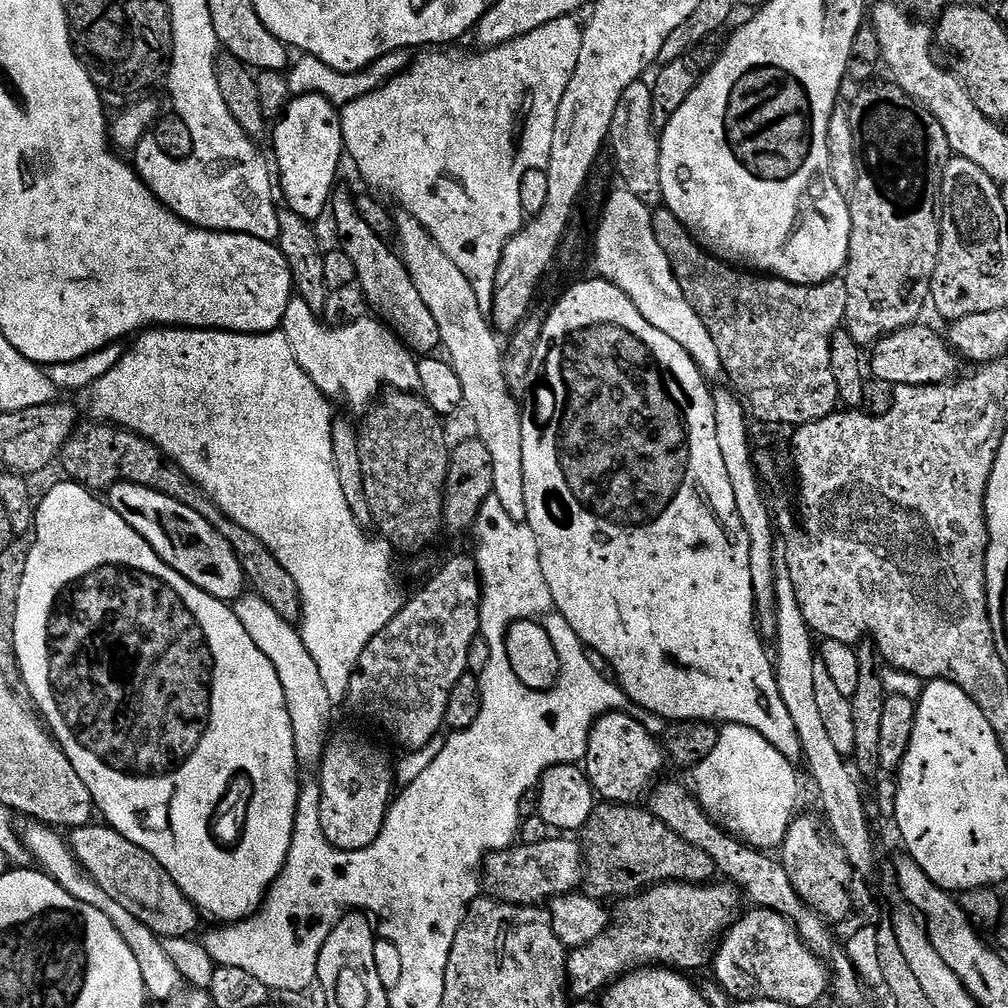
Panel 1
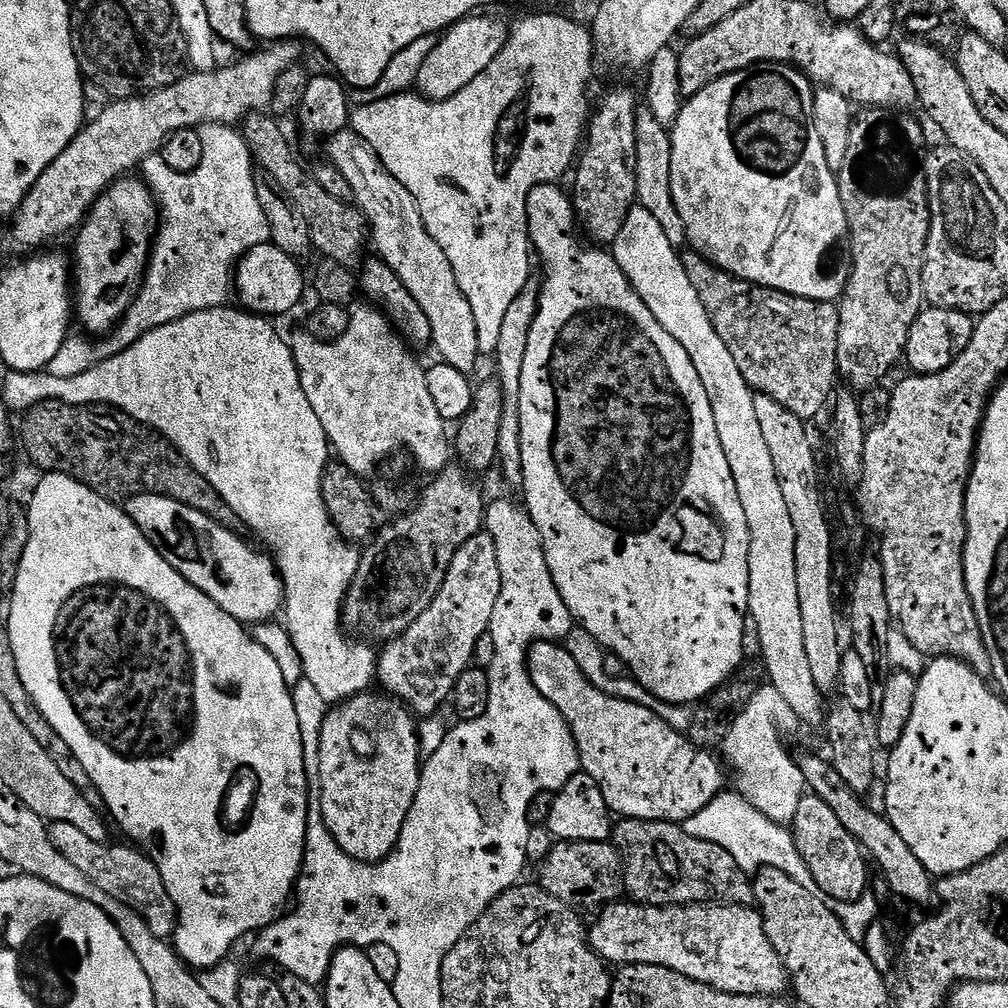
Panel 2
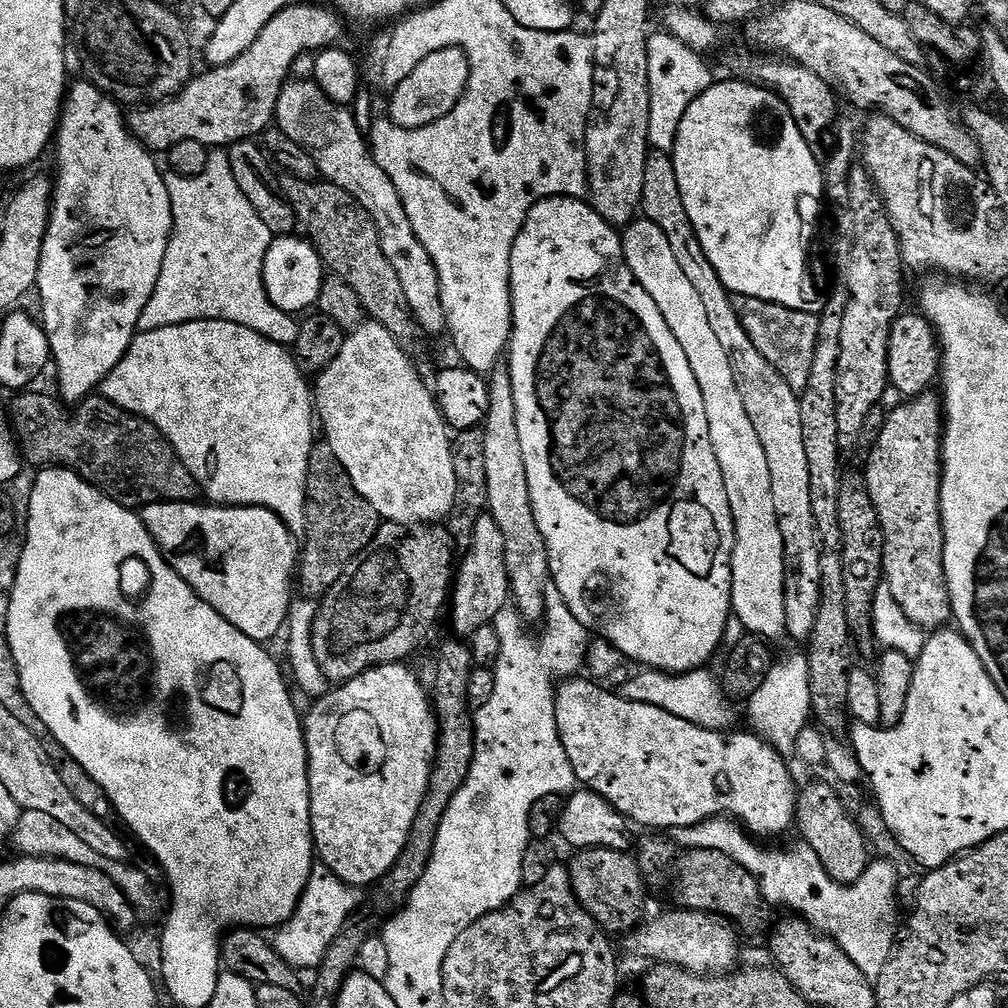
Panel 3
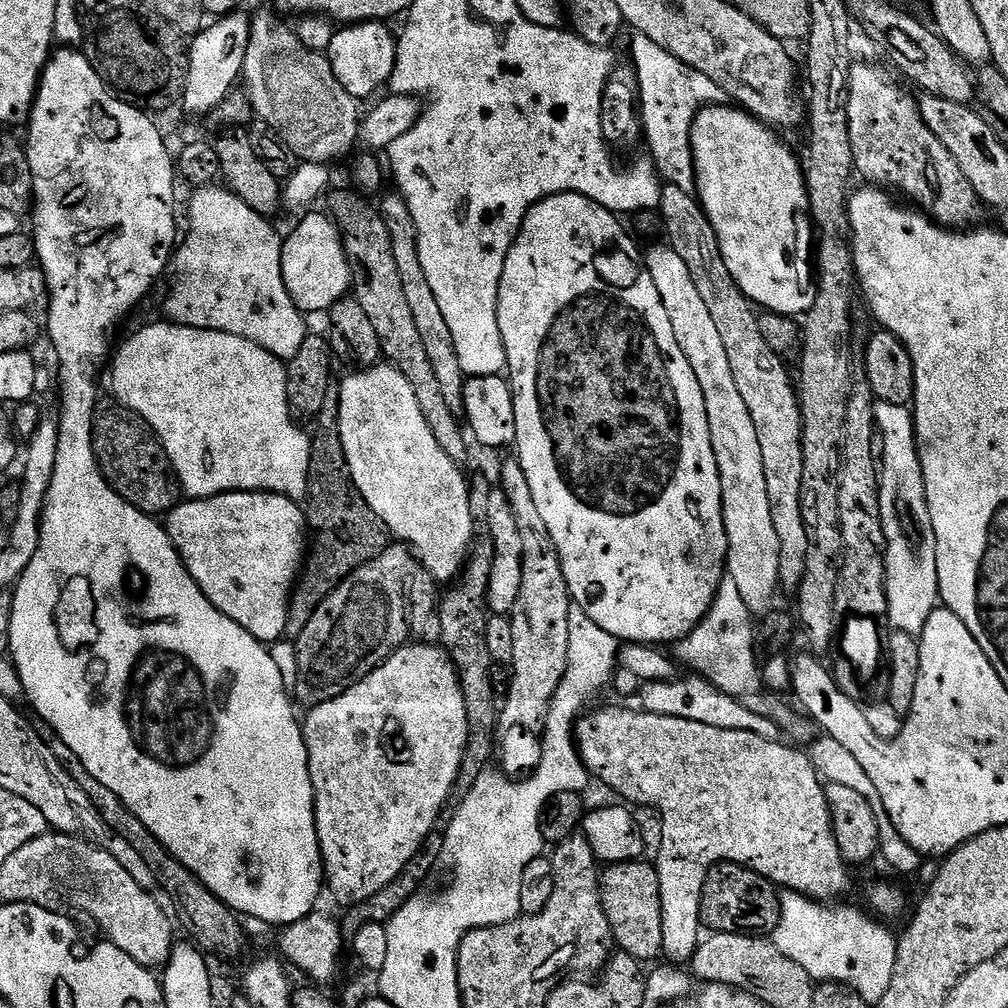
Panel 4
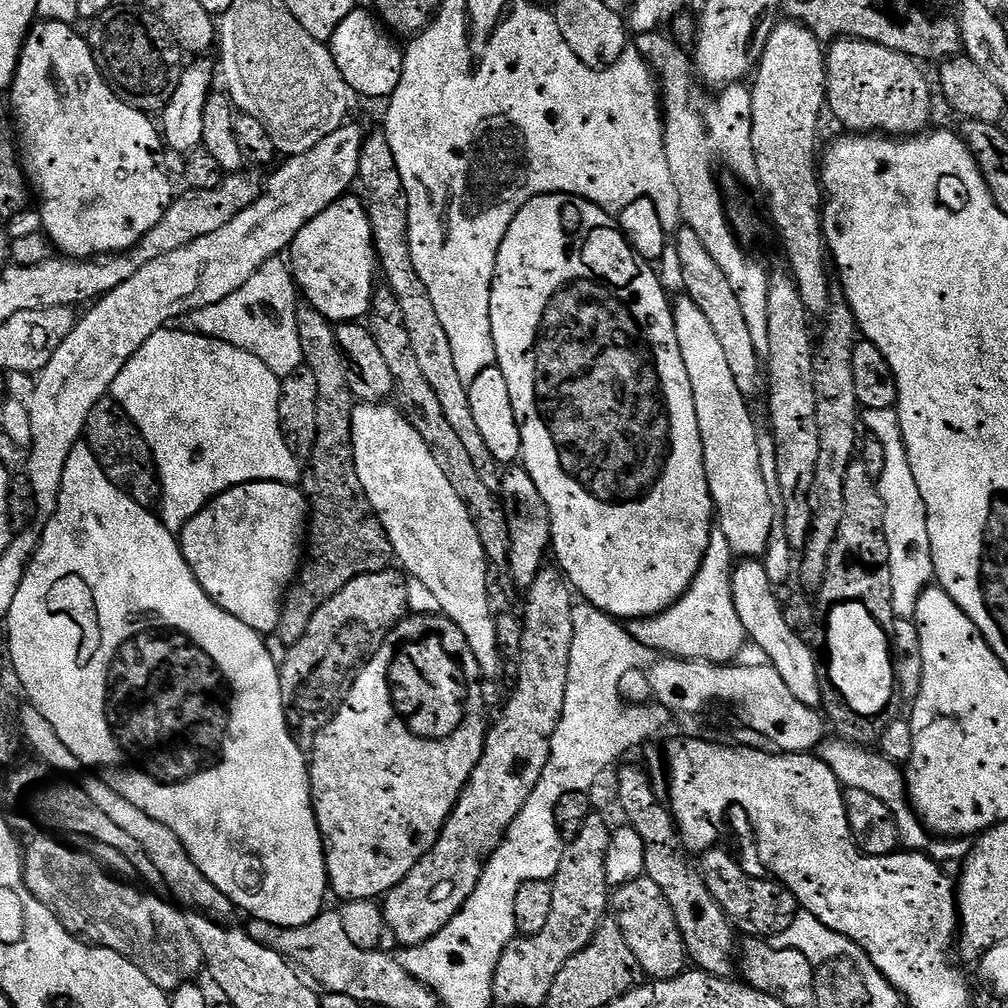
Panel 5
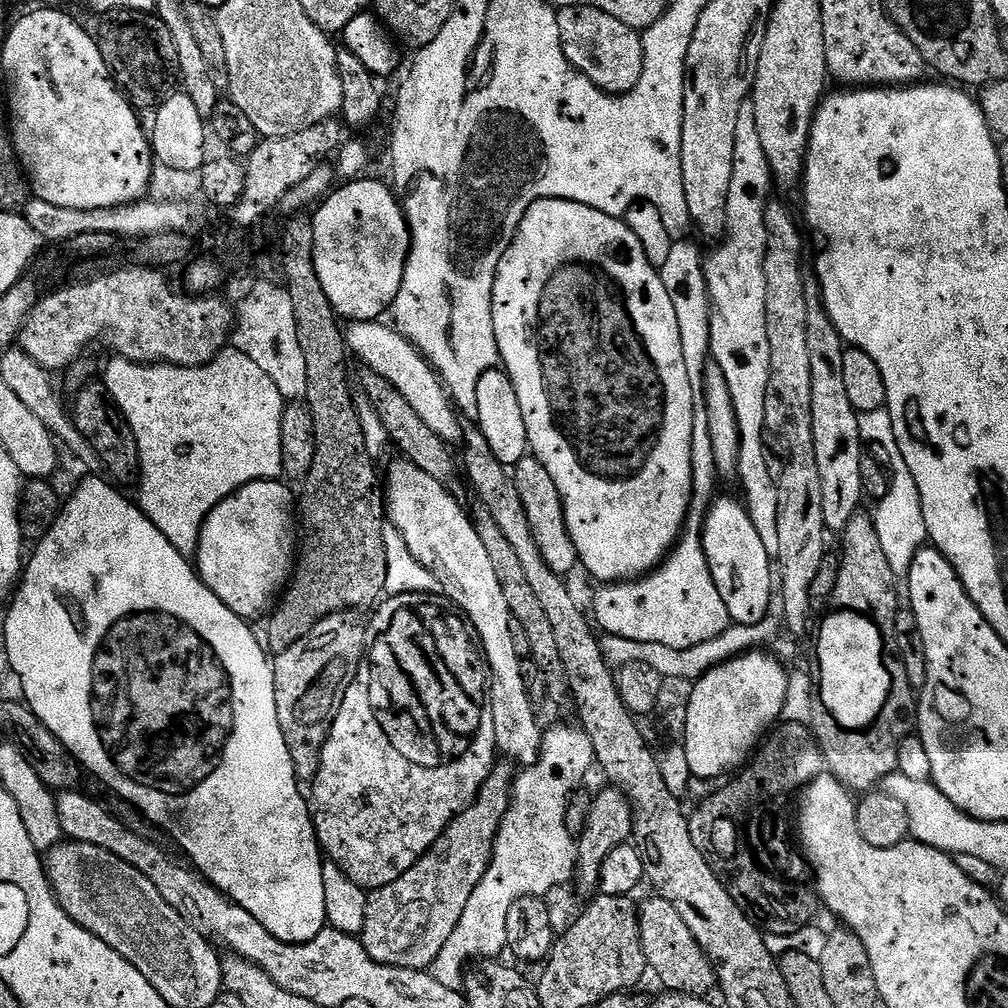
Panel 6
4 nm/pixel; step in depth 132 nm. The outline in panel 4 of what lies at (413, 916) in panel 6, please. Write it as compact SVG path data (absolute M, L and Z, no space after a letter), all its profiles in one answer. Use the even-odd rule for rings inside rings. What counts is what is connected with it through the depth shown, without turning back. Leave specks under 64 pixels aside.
M511 459L500 468L498 488L506 494L510 502L510 510L514 510L514 522L518 522L518 535L522 538L522 590L518 590L518 602L514 602L514 610L510 614L514 626L514 658L510 665L511 684L498 712L496 742L499 771L509 778L527 778L540 764L542 756L540 741L544 734L544 719L566 674L570 654L570 606L573 602L566 586L566 578L562 574L562 562L558 558L554 538L550 538L550 530L546 530L546 522L542 522L538 514L534 494L530 494L530 482L526 482L526 470L522 470L519 459Z

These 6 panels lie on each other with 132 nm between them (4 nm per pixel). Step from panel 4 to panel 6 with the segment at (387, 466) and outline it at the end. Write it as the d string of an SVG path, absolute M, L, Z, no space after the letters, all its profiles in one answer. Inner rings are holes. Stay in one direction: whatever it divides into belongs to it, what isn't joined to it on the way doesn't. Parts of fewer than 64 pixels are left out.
M403 458L396 461L388 468L386 476L386 516L391 527L399 530L410 554L440 583L440 592L449 601L452 600L457 609L466 617L473 633L478 637L478 643L484 653L487 671L490 673L488 685L488 705L494 718L494 734L496 746L501 753L504 752L509 761L520 766L534 764L540 756L540 741L542 727L536 717L536 708L528 697L528 684L524 681L524 668L522 657L514 651L514 642L510 635L510 606L506 606L506 598L502 595L502 585L494 575L490 557L482 547L482 538L478 538L478 530L472 525L471 515L460 506L459 502L448 493L449 489L430 474L426 474L418 466L414 466Z

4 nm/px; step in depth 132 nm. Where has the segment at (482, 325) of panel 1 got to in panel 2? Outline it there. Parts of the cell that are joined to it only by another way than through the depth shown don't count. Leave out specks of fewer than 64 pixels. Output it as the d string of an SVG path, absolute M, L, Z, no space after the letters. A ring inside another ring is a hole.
M351 130L334 133L327 137L326 144L327 159L339 170L342 178L350 182L352 200L369 222L370 240L373 245L376 243L375 255L386 261L398 278L402 278L402 286L406 286L414 302L422 306L422 314L426 314L432 331L431 347L437 348L439 359L454 366L454 370L475 373L476 359L481 359L482 353L474 314L458 286L458 278L454 278L450 258L446 258L442 246L430 238L418 202L414 202L410 190L406 190L406 186L382 166L376 151L358 133Z

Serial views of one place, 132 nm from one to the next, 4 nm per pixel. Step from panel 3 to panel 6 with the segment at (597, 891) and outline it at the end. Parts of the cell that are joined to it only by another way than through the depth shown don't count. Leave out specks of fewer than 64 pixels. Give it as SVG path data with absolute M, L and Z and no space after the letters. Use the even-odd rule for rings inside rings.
M652 894L649 900L639 901L636 925L640 928L640 941L648 968L665 984L672 994L683 994L688 998L704 998L708 991L717 987L716 971L706 958L702 946L698 946L690 926L682 922L682 914L663 900L660 895Z

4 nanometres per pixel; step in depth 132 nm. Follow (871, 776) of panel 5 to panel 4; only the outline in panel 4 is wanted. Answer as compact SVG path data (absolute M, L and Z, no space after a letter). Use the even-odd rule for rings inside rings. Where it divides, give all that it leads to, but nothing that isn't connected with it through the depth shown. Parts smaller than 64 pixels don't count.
M823 734L817 735L816 740L810 746L810 755L812 757L812 765L821 781L829 784L837 784L838 786L847 786L850 790L854 790L857 794L862 794L862 798L866 798L866 802L870 805L870 810L874 814L874 819L878 822L878 838L880 839L879 855L884 856L884 860L896 872L901 872L904 876L912 876L916 874L922 863L922 857L919 852L915 852L906 841L902 838L902 834L898 834L898 830L894 826L894 822L888 820L886 810L882 806L882 798L878 798L878 790L874 786L874 782L870 782L870 777L866 775L866 770L862 770L862 765L854 758L854 754L850 754L850 750L846 750L834 738Z

